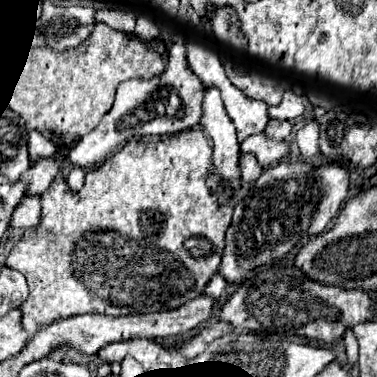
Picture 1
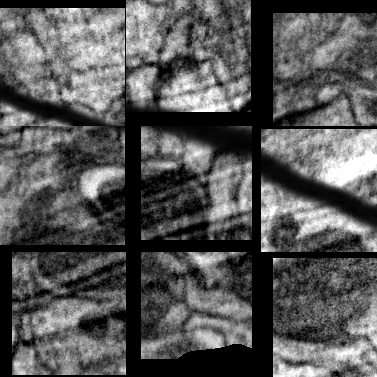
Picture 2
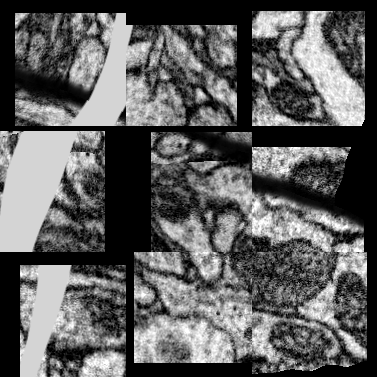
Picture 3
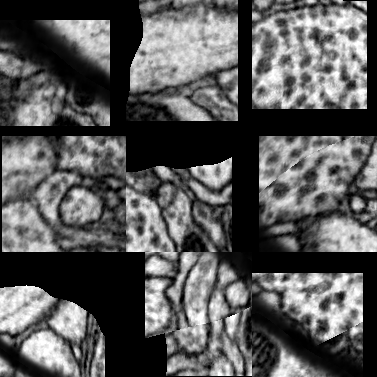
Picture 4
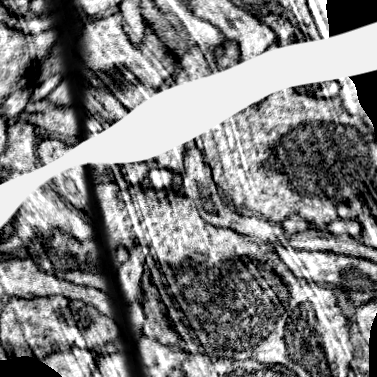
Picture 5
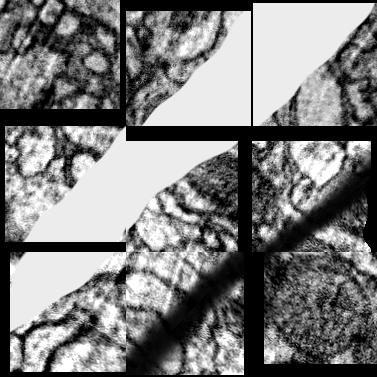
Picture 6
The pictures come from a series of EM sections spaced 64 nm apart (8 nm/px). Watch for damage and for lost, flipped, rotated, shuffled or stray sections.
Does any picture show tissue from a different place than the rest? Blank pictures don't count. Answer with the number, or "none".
4

